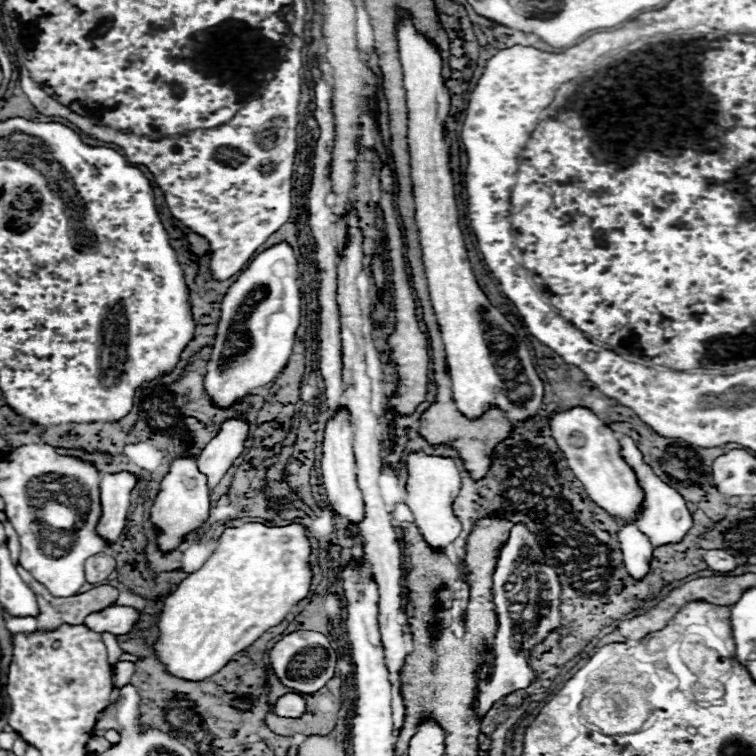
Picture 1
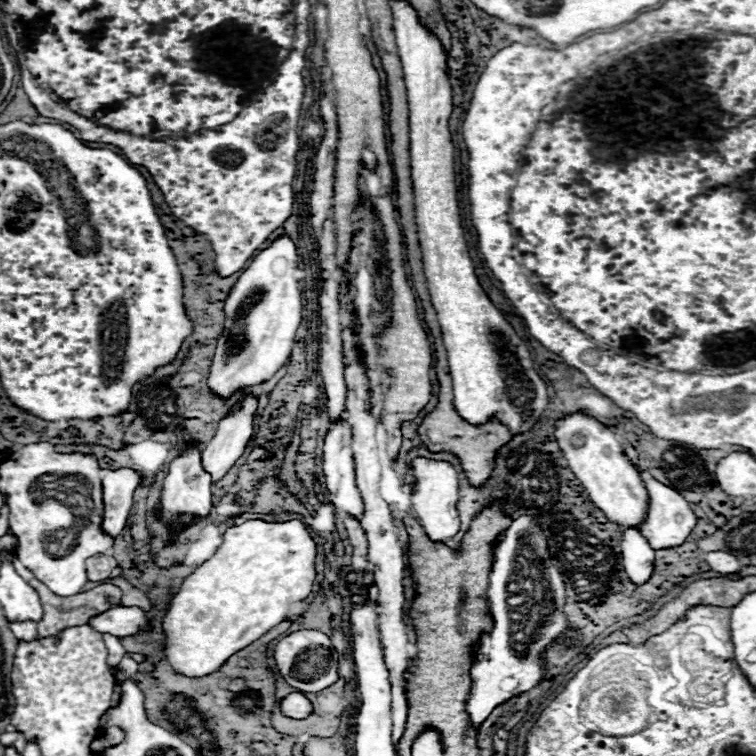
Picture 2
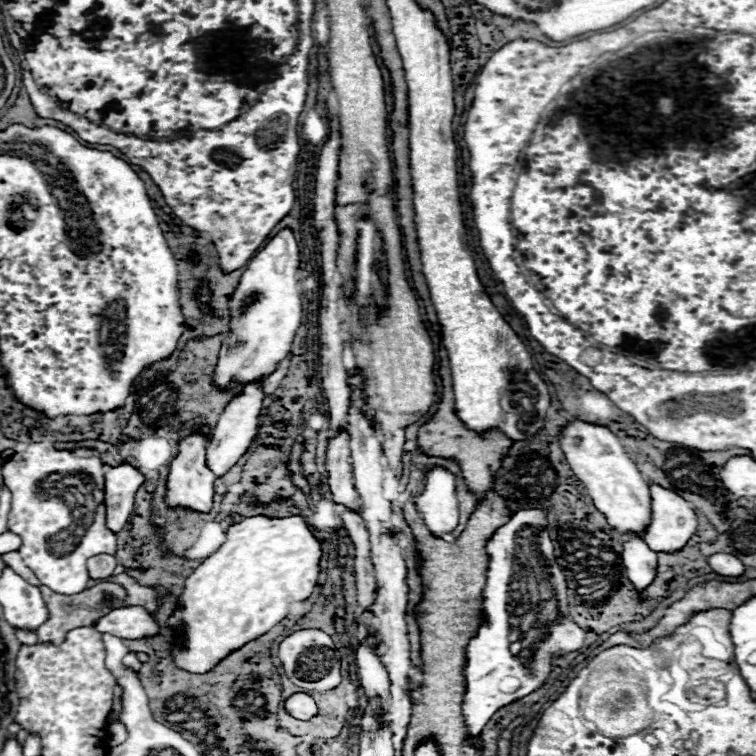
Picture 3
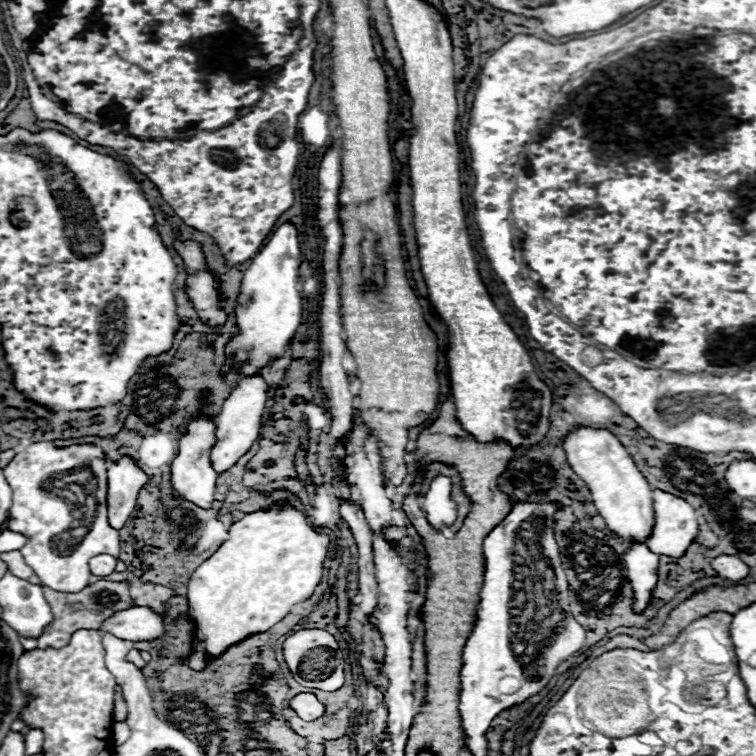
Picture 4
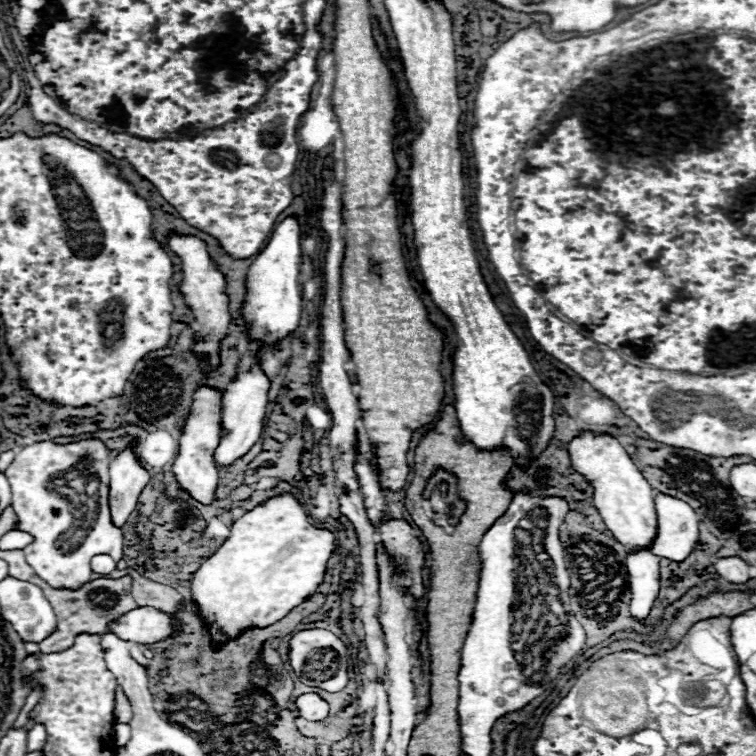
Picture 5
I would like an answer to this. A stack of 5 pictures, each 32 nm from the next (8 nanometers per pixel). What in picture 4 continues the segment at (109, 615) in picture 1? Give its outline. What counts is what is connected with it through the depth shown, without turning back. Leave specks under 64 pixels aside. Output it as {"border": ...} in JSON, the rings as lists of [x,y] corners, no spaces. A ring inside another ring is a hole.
{"border":[[[132,606],[102,622],[102,632],[112,632],[122,640],[154,640],[164,634],[162,618],[146,606]]]}

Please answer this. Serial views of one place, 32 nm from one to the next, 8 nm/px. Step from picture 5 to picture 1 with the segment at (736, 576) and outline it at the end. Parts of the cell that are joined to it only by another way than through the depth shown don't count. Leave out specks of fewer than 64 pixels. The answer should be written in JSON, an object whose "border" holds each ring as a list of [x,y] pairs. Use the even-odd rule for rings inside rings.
{"border":[[[704,550],[702,558],[708,564],[708,568],[712,568],[716,572],[730,572],[736,568],[736,558],[722,550]]]}

